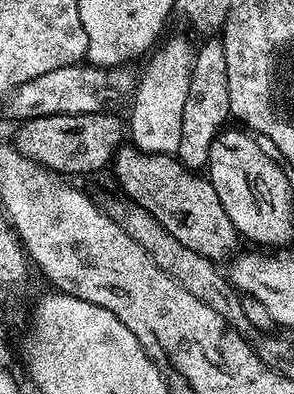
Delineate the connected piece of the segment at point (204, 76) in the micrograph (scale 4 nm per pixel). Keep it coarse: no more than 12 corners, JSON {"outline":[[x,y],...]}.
{"outline":[[221,38],[194,52],[176,158],[202,169],[231,118]]}

